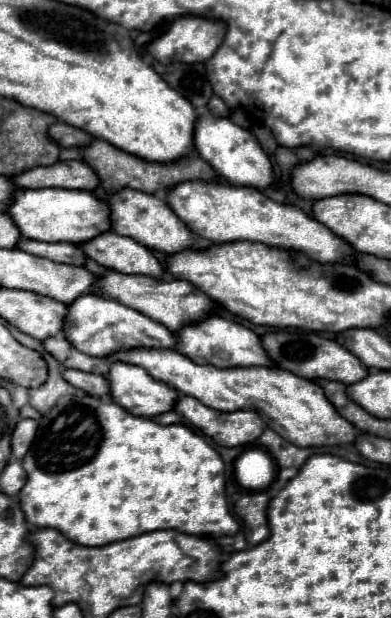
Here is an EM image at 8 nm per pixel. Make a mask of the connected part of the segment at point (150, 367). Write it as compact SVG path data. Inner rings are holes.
M132 349L126 353L116 353L112 361L124 361L144 367L154 379L164 381L182 395L198 397L204 405L218 411L238 411L254 409L264 423L274 429L280 437L302 447L336 447L354 443L358 431L350 421L334 413L334 405L322 397L322 387L316 381L306 381L290 371L276 367L246 367L246 369L218 369L214 365L196 365L182 353L172 349Z

